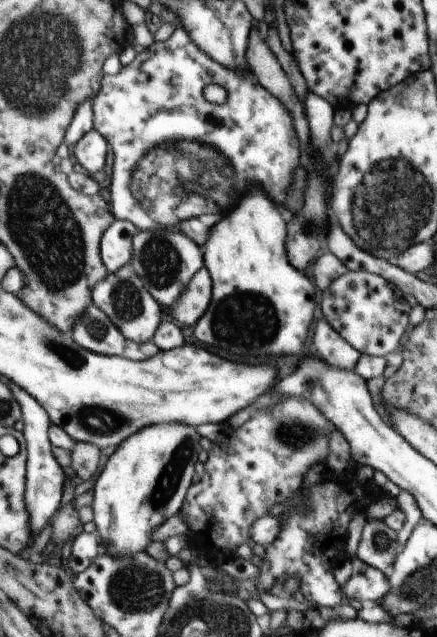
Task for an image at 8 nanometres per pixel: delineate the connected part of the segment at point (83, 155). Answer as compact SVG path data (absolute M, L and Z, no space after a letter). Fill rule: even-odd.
M94 128L76 142L72 153L76 156L79 164L89 174L99 172L105 166L107 158L108 139Z

